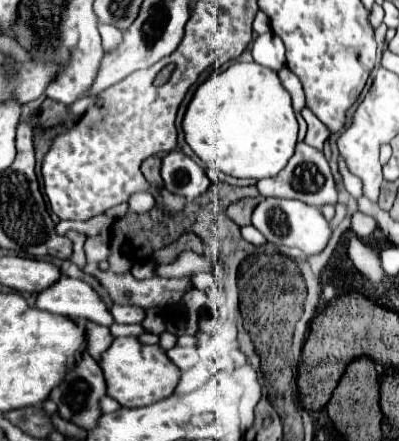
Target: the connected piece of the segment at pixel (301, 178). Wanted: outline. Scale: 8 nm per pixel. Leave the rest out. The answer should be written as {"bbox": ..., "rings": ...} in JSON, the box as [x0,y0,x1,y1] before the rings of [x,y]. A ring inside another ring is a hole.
{"bbox":[247,141,338,207],"rings":[[[300,141],[296,145],[296,153],[290,157],[288,165],[276,177],[260,179],[256,186],[247,187],[258,189],[262,197],[298,197],[300,201],[304,201],[308,205],[316,205],[316,207],[322,207],[328,203],[334,205],[336,197],[338,197],[336,185],[334,185],[334,179],[332,179],[332,173],[330,173],[330,167],[328,167],[324,153],[320,149],[312,149],[304,141]]]}

